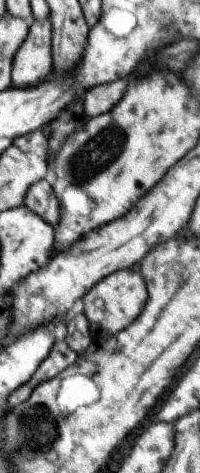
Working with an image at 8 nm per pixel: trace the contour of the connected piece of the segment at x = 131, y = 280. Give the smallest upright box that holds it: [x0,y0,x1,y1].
[83,270,148,334]

